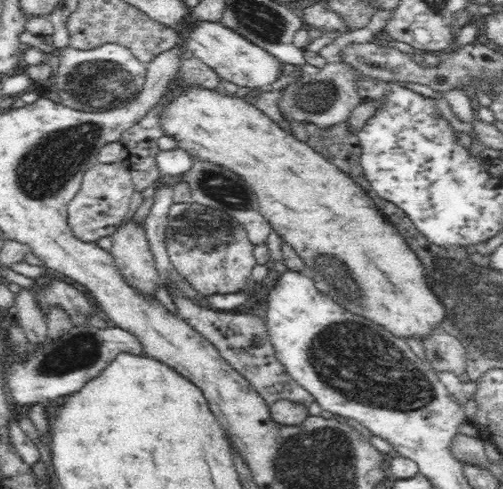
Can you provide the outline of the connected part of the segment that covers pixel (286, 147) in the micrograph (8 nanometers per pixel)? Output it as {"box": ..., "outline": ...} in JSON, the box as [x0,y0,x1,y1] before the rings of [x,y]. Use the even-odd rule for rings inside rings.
{"box":[161,86,445,340],"outline":[[[198,86],[196,88],[183,89],[183,93],[178,98],[175,98],[170,104],[165,106],[161,121],[166,136],[174,138],[177,141],[179,149],[186,150],[195,159],[206,162],[210,161],[214,165],[226,167],[226,170],[230,170],[246,180],[247,185],[255,193],[259,212],[268,221],[272,230],[284,242],[291,245],[294,251],[304,259],[304,272],[312,276],[318,291],[321,291],[324,295],[329,295],[332,299],[336,299],[348,311],[356,311],[358,315],[362,315],[362,319],[370,319],[370,323],[382,325],[384,329],[388,329],[398,339],[410,339],[410,337],[414,337],[414,339],[422,340],[422,337],[432,335],[436,330],[440,330],[440,325],[445,319],[445,307],[442,306],[442,302],[438,299],[438,296],[434,295],[433,291],[430,291],[430,286],[426,283],[424,267],[422,267],[420,259],[408,247],[408,243],[396,231],[396,227],[392,223],[386,223],[384,215],[374,207],[374,203],[366,195],[366,191],[362,187],[358,187],[348,175],[344,175],[338,167],[334,167],[330,161],[323,157],[322,153],[316,152],[311,146],[296,139],[291,133],[283,131],[272,119],[269,119],[262,111],[258,110],[256,105],[248,104],[246,100],[242,100],[242,98],[230,95],[229,93],[222,94],[222,92],[216,92],[216,89],[198,88]]]}

